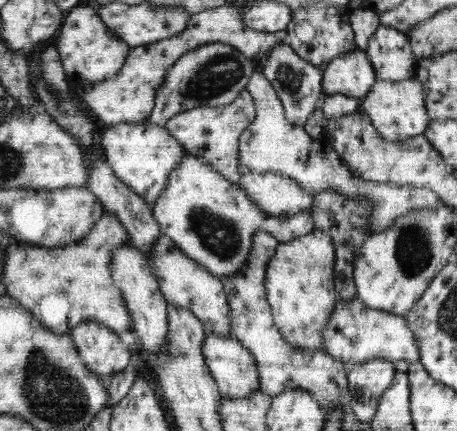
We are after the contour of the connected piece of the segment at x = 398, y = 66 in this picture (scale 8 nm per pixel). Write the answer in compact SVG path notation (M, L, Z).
M377 27L369 39L367 55L378 78L395 82L416 78L419 60L412 53L409 37L393 27Z

